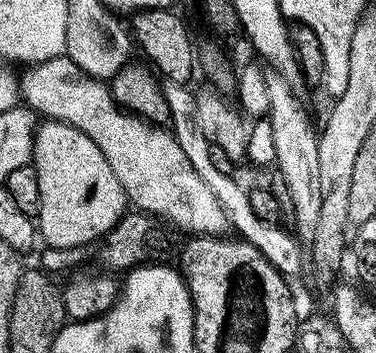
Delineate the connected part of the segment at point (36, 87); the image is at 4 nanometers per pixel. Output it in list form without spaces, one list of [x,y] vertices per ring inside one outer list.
[[[63,54],[53,59],[47,59],[44,63],[38,63],[27,68],[25,75],[21,74],[18,79],[18,95],[27,106],[36,112],[37,116],[47,117],[49,120],[57,123],[69,123],[71,127],[79,127],[82,133],[86,133],[86,137],[90,137],[94,141],[94,145],[98,145],[98,149],[102,149],[102,153],[106,157],[106,161],[110,161],[110,169],[114,169],[114,177],[118,177],[118,181],[122,185],[127,202],[131,204],[135,210],[144,211],[148,215],[154,215],[157,219],[171,225],[177,232],[192,231],[193,236],[202,235],[218,235],[223,236],[229,230],[230,224],[226,213],[222,209],[222,205],[218,205],[218,197],[214,197],[214,193],[210,193],[210,188],[202,181],[202,177],[198,177],[198,173],[194,173],[194,165],[190,165],[190,161],[186,161],[186,153],[182,153],[182,145],[178,145],[175,134],[171,130],[165,129],[160,125],[149,125],[140,116],[131,114],[116,104],[112,100],[112,92],[107,82],[99,79],[91,79],[85,75],[82,69],[78,69],[78,65],[74,65],[74,61],[70,61],[68,56]]]

